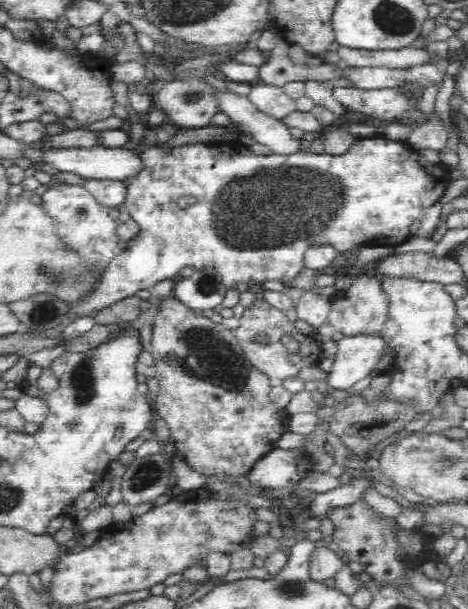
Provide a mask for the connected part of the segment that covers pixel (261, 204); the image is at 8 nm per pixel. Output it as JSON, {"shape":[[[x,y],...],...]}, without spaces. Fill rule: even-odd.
{"shape":[[[382,137],[357,138],[350,148],[342,156],[332,156],[330,154],[316,154],[311,150],[303,151],[300,154],[290,154],[290,156],[282,156],[281,154],[269,154],[268,156],[260,156],[246,150],[244,146],[240,146],[240,150],[232,150],[232,154],[224,152],[225,148],[218,144],[186,144],[178,147],[162,149],[156,147],[156,144],[147,149],[142,149],[139,155],[142,156],[142,170],[133,176],[130,185],[126,188],[126,198],[122,207],[134,219],[140,227],[140,232],[128,242],[128,246],[124,250],[118,251],[118,254],[112,258],[107,269],[103,272],[98,284],[81,299],[75,303],[67,305],[66,316],[87,317],[98,314],[101,310],[116,304],[123,298],[134,296],[138,290],[152,290],[158,282],[162,280],[172,279],[182,268],[192,266],[194,269],[206,269],[207,267],[216,269],[220,273],[222,282],[226,288],[236,288],[237,284],[261,284],[268,280],[278,280],[278,282],[289,283],[297,274],[305,267],[304,257],[307,248],[314,245],[330,244],[340,254],[344,254],[356,247],[364,246],[391,246],[395,247],[408,240],[411,235],[409,233],[410,226],[425,215],[426,208],[434,206],[435,202],[444,194],[447,186],[451,183],[450,172],[444,168],[443,164],[432,164],[424,161],[419,151],[413,150],[404,141],[394,141],[384,139]],[[181,196],[192,196],[196,199],[196,203],[185,209],[180,209],[176,201]]]}

